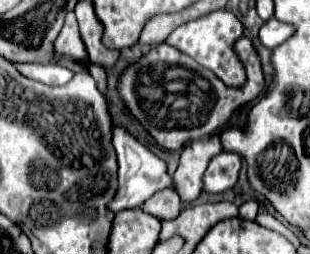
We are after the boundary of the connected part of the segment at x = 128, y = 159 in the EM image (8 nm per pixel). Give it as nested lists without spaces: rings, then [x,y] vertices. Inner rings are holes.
[[[113,121],[113,145],[117,151],[119,161],[119,189],[115,199],[109,203],[111,211],[123,211],[131,207],[141,207],[149,197],[153,197],[157,191],[171,185],[171,175],[167,173],[167,163],[155,155],[147,145],[143,145],[137,137],[133,137],[123,125]]]

